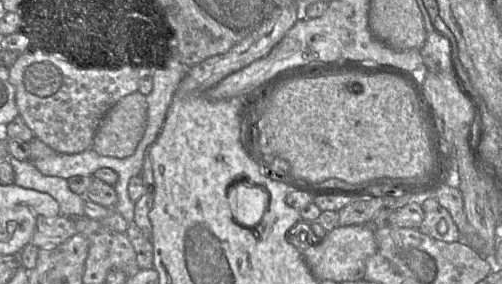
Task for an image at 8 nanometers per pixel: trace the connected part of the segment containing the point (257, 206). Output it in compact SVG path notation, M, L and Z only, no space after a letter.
M242 181L229 188L228 201L235 222L246 228L254 228L268 208L269 194L261 186Z

